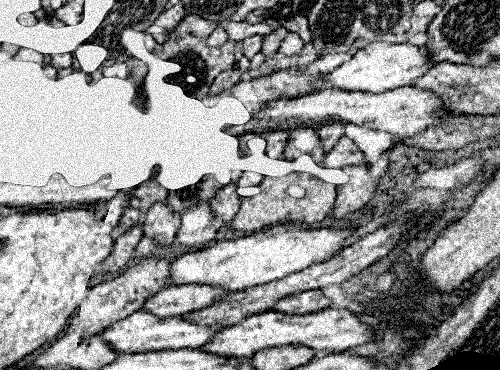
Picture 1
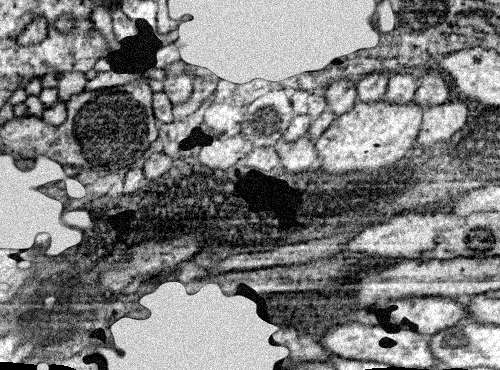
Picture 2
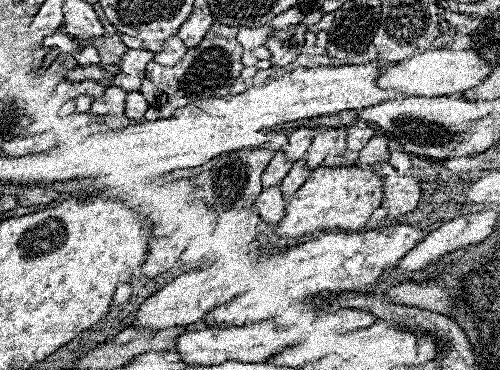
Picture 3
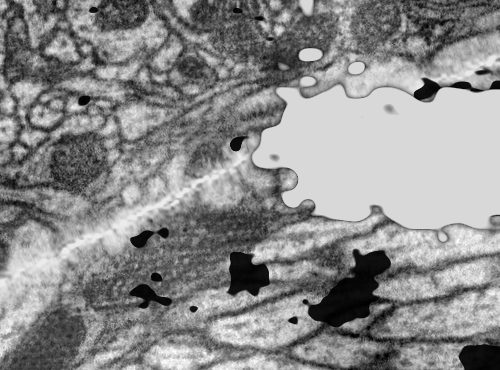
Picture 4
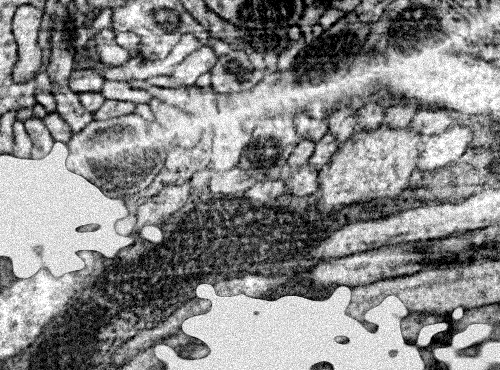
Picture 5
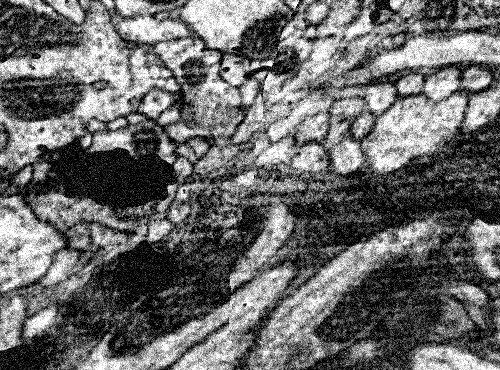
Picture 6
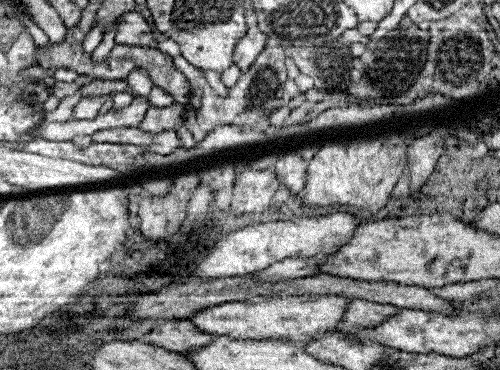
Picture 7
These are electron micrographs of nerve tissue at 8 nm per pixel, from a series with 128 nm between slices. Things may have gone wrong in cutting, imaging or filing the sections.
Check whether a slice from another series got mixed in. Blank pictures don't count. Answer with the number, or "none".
none

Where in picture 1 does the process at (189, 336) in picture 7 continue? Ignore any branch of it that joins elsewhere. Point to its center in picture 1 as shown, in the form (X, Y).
(91, 355)

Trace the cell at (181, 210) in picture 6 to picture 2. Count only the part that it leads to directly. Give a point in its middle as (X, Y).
(156, 165)

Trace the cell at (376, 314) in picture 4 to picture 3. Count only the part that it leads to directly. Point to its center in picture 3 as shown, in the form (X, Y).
(342, 320)

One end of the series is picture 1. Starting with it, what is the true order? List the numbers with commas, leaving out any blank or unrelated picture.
1, 3, 7, 4, 5, 2, 6

